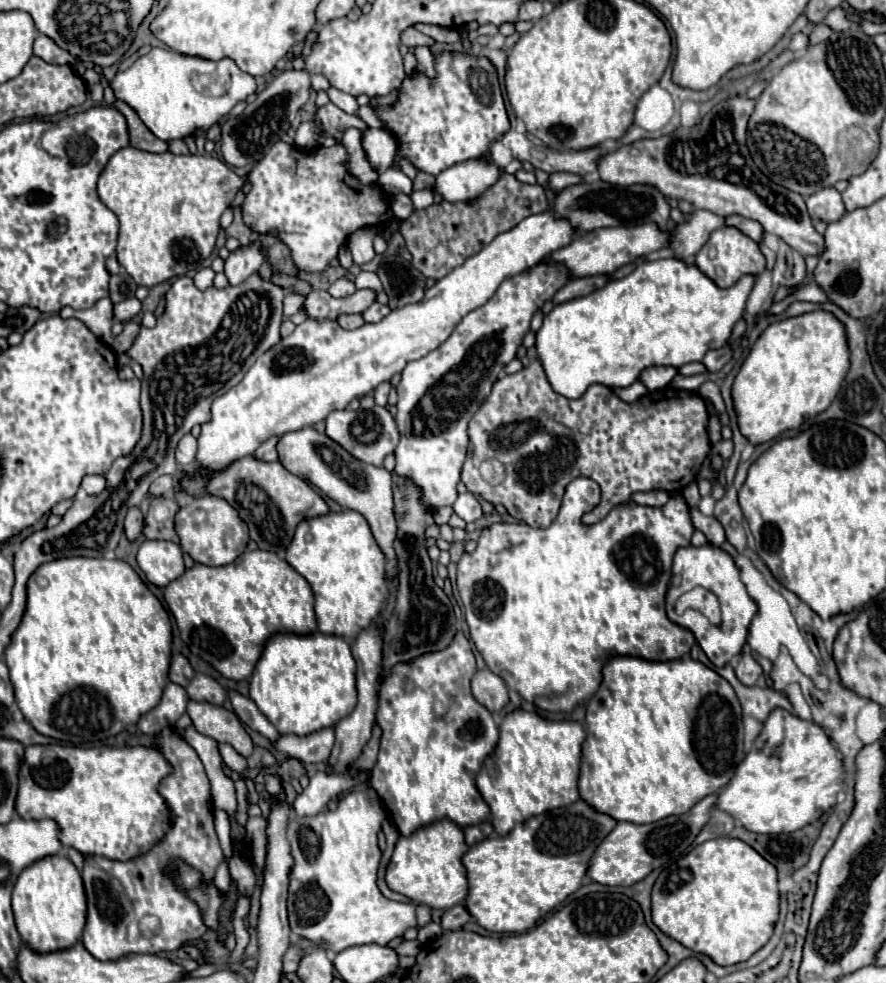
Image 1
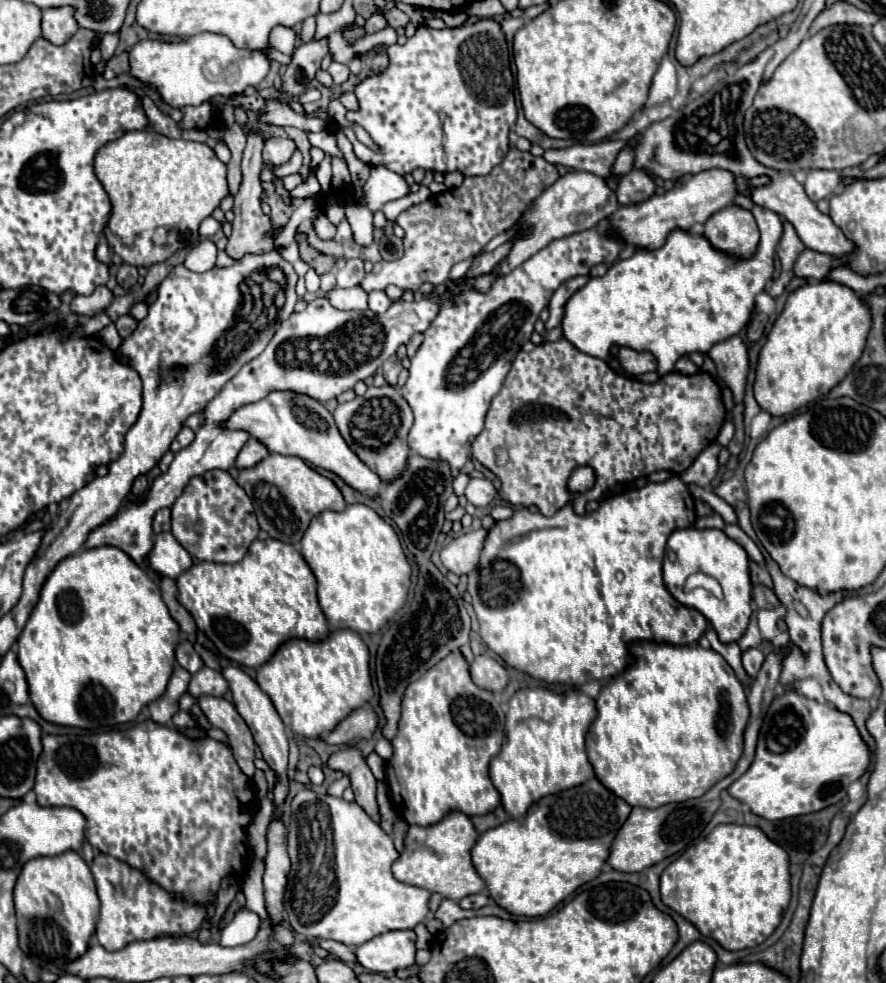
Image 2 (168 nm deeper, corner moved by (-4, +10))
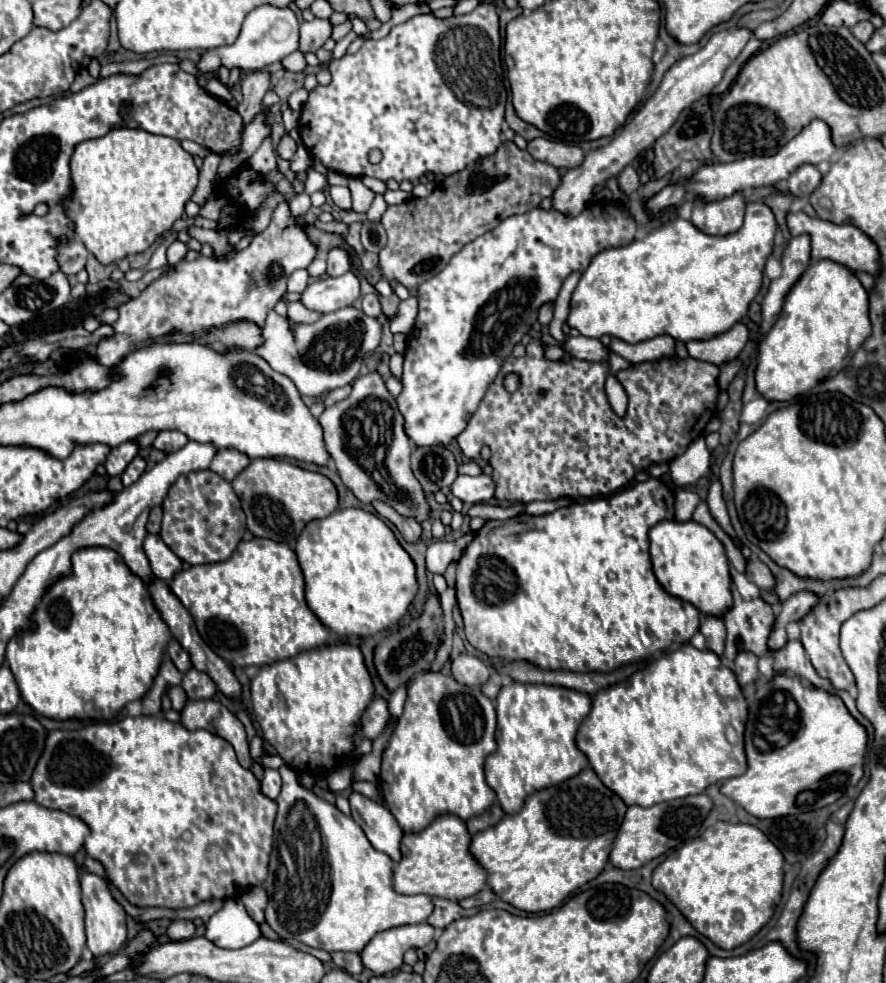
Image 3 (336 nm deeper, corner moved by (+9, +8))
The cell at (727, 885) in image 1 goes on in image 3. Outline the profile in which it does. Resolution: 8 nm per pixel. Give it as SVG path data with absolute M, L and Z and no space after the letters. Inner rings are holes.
M717 822L701 836L673 850L665 862L653 870L653 886L681 910L693 928L711 938L717 946L731 950L751 940L773 916L783 890L783 862L785 858L781 850L777 850L777 846L773 846L773 842L769 842L769 838L765 838L755 826Z

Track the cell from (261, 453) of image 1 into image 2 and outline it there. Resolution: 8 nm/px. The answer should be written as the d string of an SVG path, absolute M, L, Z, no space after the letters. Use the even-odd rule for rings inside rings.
M250 438L250 440L246 442L246 446L240 450L238 458L236 458L236 468L238 468L238 470L240 470L240 468L250 468L250 466L258 464L260 460L264 460L268 454L270 454L270 450L268 450L260 440Z

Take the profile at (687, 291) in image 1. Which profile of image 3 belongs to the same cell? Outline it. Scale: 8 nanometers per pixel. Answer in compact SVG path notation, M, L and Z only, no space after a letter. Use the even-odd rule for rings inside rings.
M749 202L743 226L737 232L723 237L709 236L705 232L701 234L693 222L673 218L661 228L649 232L645 238L633 240L629 246L595 254L575 288L567 324L589 338L601 338L603 334L609 334L629 344L637 344L659 334L669 334L683 342L709 340L711 336L723 334L747 314L751 300L757 296L765 262L773 252L775 232L775 216L763 202Z

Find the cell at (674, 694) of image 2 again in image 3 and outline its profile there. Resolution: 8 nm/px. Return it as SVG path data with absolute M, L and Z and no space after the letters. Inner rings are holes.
M683 644L679 650L663 656L663 658L659 658L655 662L651 662L647 668L635 672L625 684L613 684L609 688L599 690L595 694L595 698L593 698L593 706L591 706L591 712L589 712L587 720L583 720L583 724L579 726L577 748L587 754L589 764L597 772L597 776L605 782L605 786L609 786L615 794L619 794L627 806L633 806L633 804L637 804L637 806L653 806L653 804L659 804L659 802L665 802L665 800L675 800L675 798L685 798L685 796L691 796L691 794L701 794L701 792L705 792L707 786L711 786L711 784L715 784L719 780L743 774L747 770L745 748L743 748L745 722L747 722L747 700L745 700L745 694L743 694L733 670L723 666L715 652L697 650L691 644ZM729 724L737 732L737 740L735 742L727 740L727 726Z

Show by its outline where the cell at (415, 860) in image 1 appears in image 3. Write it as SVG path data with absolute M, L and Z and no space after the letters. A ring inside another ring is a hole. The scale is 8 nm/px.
M445 814L419 834L405 834L401 842L401 862L395 866L393 886L399 894L427 894L447 900L463 900L481 892L487 884L485 868L469 852L471 834L465 820Z

